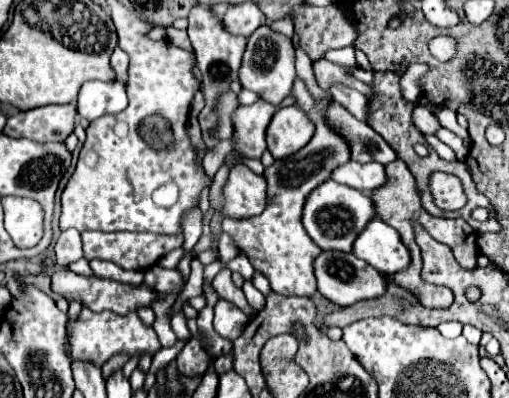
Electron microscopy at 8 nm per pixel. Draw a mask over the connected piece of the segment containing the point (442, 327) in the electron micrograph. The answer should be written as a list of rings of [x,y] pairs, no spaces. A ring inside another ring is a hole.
[[[451,321],[440,324],[437,329],[444,337],[453,339],[462,334],[463,325],[459,322]]]

